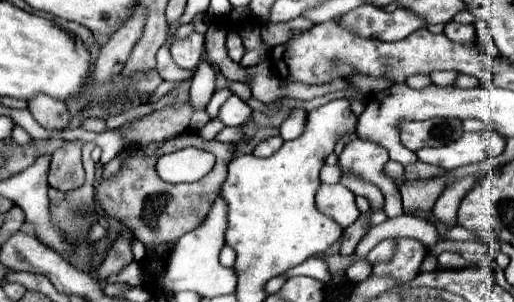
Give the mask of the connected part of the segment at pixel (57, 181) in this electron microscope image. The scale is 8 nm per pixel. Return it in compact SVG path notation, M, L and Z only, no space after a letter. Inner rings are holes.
M76 139L76 141L64 143L60 149L54 151L50 173L48 173L50 187L58 191L68 191L84 183L80 149L82 149L82 141Z

